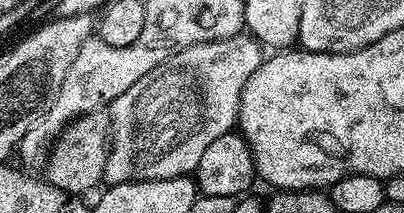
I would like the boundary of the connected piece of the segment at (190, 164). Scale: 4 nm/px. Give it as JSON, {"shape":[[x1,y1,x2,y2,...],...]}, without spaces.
{"shape":[[251,36,197,43,196,46,176,51,147,75,125,88,125,92,113,99,105,110,109,119,109,149,102,181,116,186,126,182,182,178,195,171,205,148,209,148,209,144,213,144,217,136,230,134,236,129,239,96,249,76,259,73,259,65,265,61,265,54,262,52,264,53,260,43]]}

